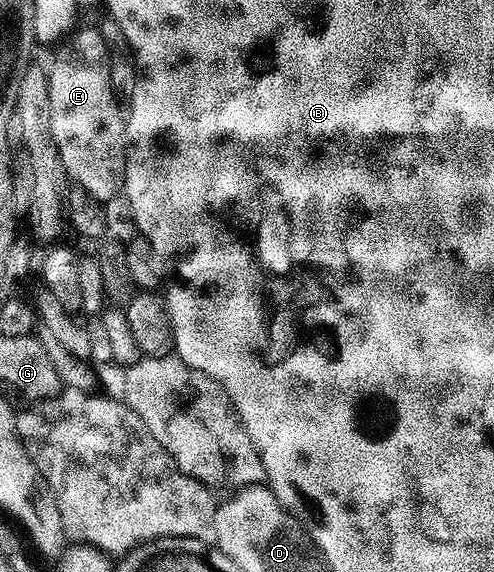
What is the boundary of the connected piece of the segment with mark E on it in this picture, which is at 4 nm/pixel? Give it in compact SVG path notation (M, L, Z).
M99 29L79 30L60 46L65 45L46 71L50 132L54 132L54 144L58 144L58 156L65 174L75 185L104 203L124 189L128 159L126 114L110 80L112 59L106 40Z

